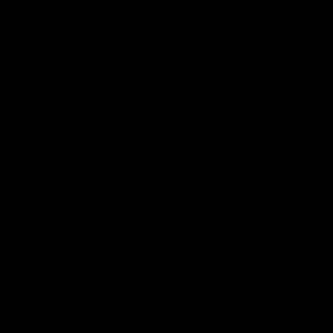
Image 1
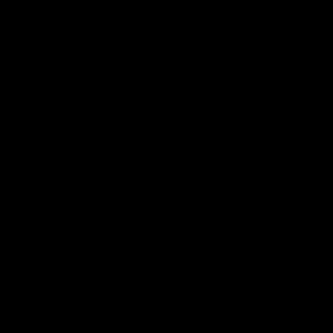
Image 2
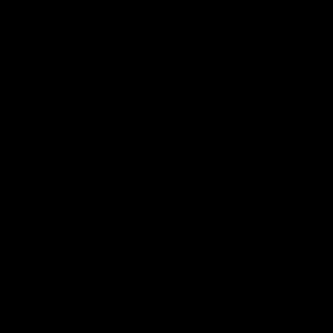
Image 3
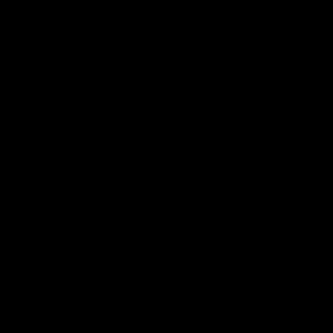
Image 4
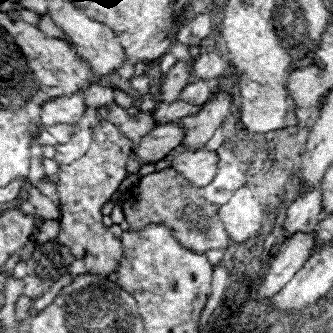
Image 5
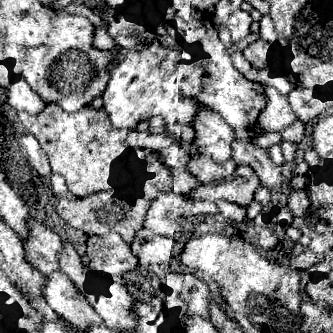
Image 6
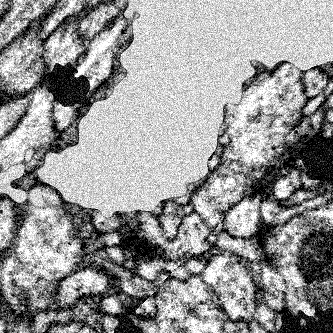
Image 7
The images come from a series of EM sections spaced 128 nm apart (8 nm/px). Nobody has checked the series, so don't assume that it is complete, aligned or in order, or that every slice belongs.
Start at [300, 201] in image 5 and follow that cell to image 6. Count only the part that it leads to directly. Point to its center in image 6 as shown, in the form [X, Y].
[42, 249]

